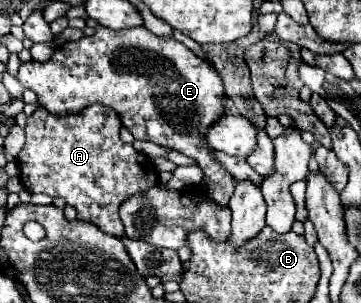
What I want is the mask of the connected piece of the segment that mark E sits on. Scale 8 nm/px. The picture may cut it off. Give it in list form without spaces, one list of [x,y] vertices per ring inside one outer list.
[[[97,27],[95,35],[87,37],[83,35],[79,41],[65,43],[55,49],[53,57],[45,63],[21,63],[21,69],[17,73],[17,79],[23,87],[35,91],[41,107],[45,107],[53,115],[69,115],[79,113],[81,109],[101,103],[109,105],[123,117],[123,125],[131,131],[135,139],[151,141],[161,147],[179,151],[187,157],[193,157],[197,165],[203,171],[203,185],[213,197],[213,201],[221,201],[223,205],[229,203],[229,197],[233,193],[233,177],[211,157],[209,147],[205,145],[203,133],[205,129],[223,115],[223,83],[217,71],[203,59],[199,59],[191,49],[187,49],[183,43],[175,39],[163,39],[147,31],[145,27],[133,27],[123,31],[113,31],[105,27]]]

